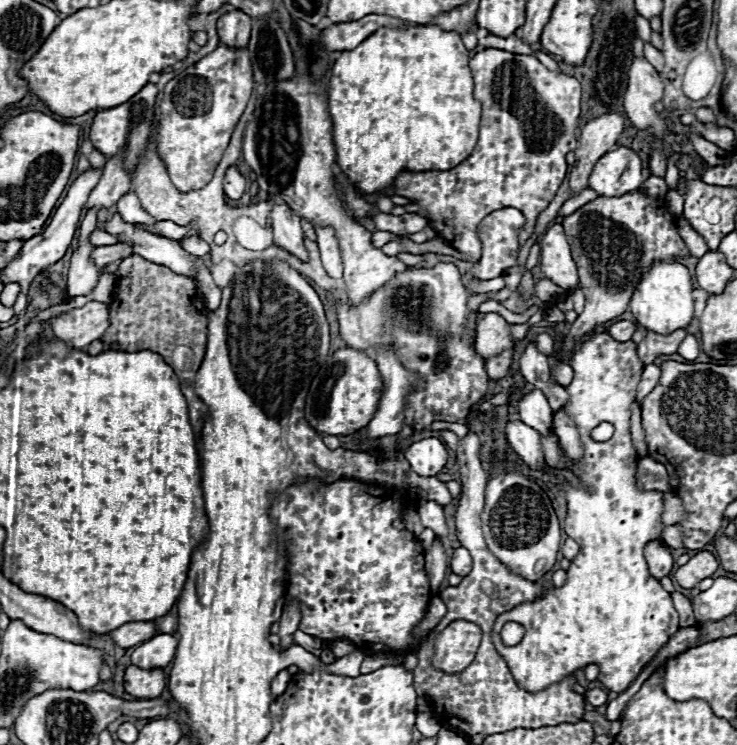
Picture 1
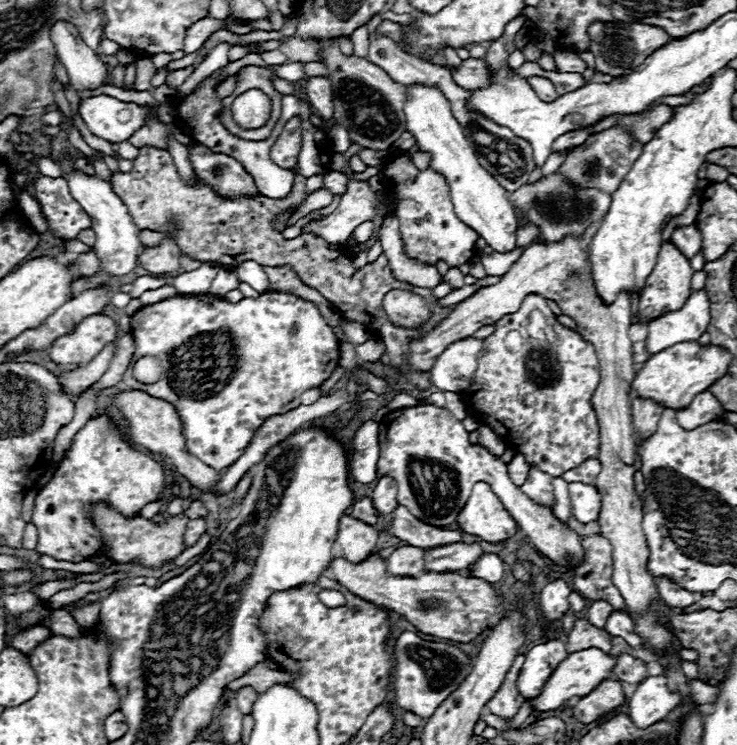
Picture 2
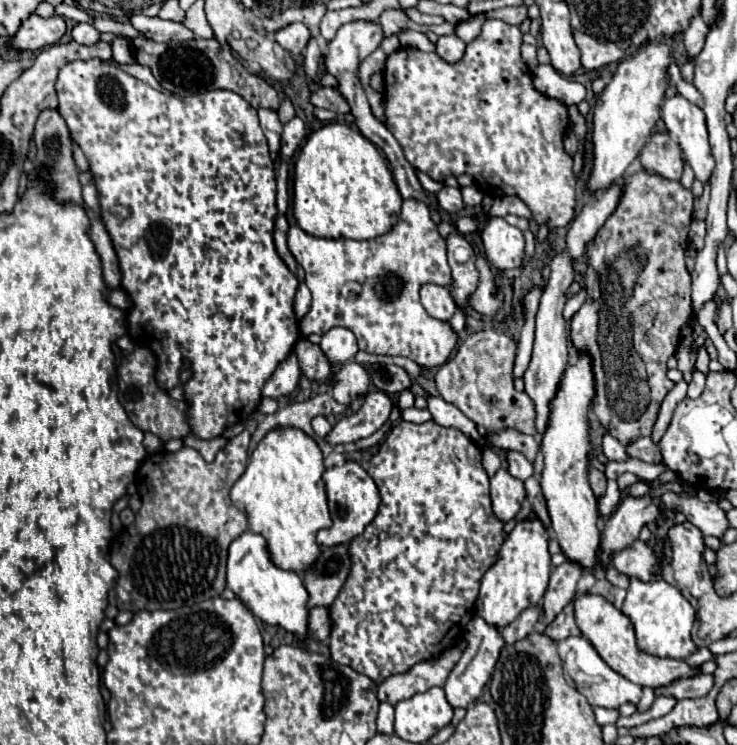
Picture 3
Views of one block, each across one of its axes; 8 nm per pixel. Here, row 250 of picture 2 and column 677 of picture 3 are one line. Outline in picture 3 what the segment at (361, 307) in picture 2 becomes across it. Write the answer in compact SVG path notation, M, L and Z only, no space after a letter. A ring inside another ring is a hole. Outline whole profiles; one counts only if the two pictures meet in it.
M634 172L624 182L624 194L616 212L606 220L604 228L596 238L602 238L602 246L592 244L590 252L606 246L624 246L618 250L614 260L600 264L596 270L594 258L586 270L586 304L574 314L570 322L572 342L578 350L586 350L592 356L594 376L596 376L596 400L594 414L610 436L620 440L624 446L630 440L652 434L660 404L664 396L672 390L674 382L666 378L666 362L676 352L680 344L680 332L692 316L690 308L690 272L684 266L688 248L688 226L692 222L692 202L690 190L682 188L680 182L666 180L660 176L650 176Z

